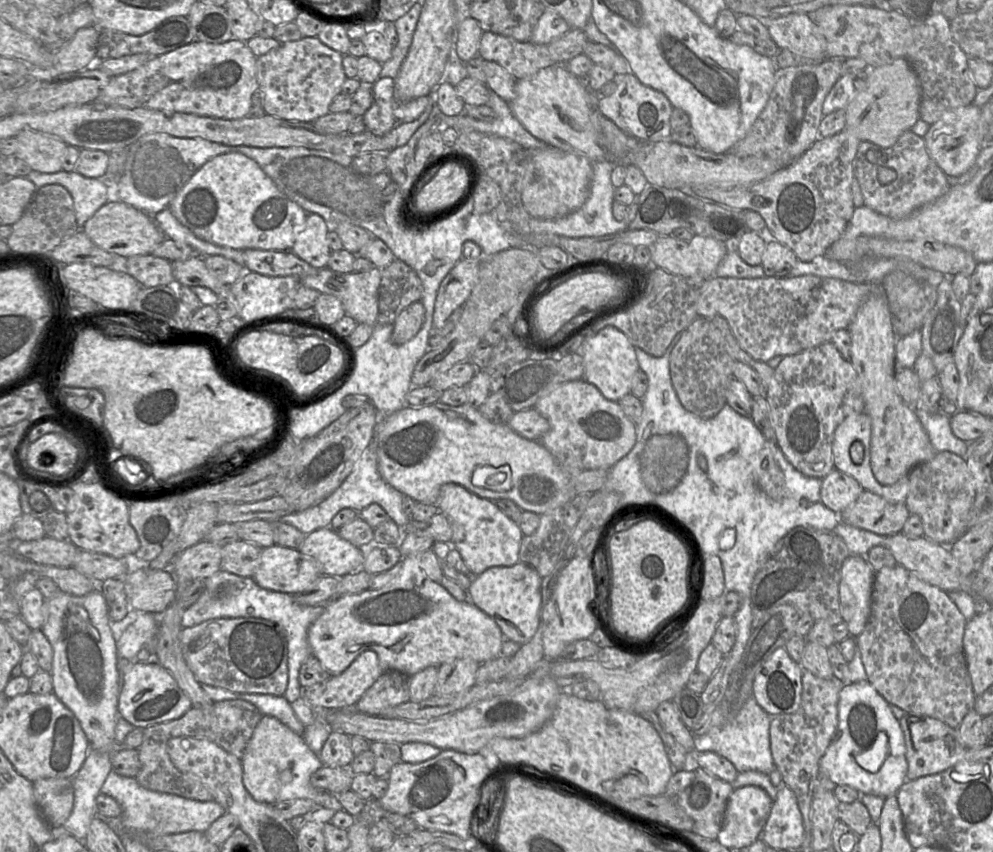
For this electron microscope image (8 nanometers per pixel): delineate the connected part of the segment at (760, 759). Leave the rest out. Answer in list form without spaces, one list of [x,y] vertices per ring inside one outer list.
[[[752,695],[737,716],[722,727],[714,727],[702,736],[694,737],[695,752],[714,752],[729,760],[739,772],[759,771],[770,774],[776,767],[770,747],[772,716],[765,712]]]

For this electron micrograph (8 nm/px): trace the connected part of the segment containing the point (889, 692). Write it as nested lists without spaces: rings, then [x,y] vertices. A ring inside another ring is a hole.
[[[897,564],[893,567],[884,567],[880,571],[875,572],[870,616],[863,632],[856,638],[856,645],[861,652],[862,662],[869,683],[890,705],[896,705],[905,712],[913,715],[928,716],[938,719],[951,728],[957,729],[964,717],[974,708],[976,697],[973,691],[971,676],[969,674],[963,647],[966,623],[967,620],[965,616],[950,599],[946,591],[925,582],[902,565]]]

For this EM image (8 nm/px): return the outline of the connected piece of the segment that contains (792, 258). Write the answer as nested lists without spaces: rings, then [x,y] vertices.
[[[767,227],[760,232],[766,240],[765,250],[762,254],[761,266],[767,277],[787,277],[790,270],[797,263],[798,258],[787,246],[774,239],[768,239]]]

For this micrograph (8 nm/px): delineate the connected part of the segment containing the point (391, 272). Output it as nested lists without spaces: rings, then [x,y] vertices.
[[[399,259],[380,271],[377,324],[393,324],[403,309],[421,300],[423,287],[416,272]]]

